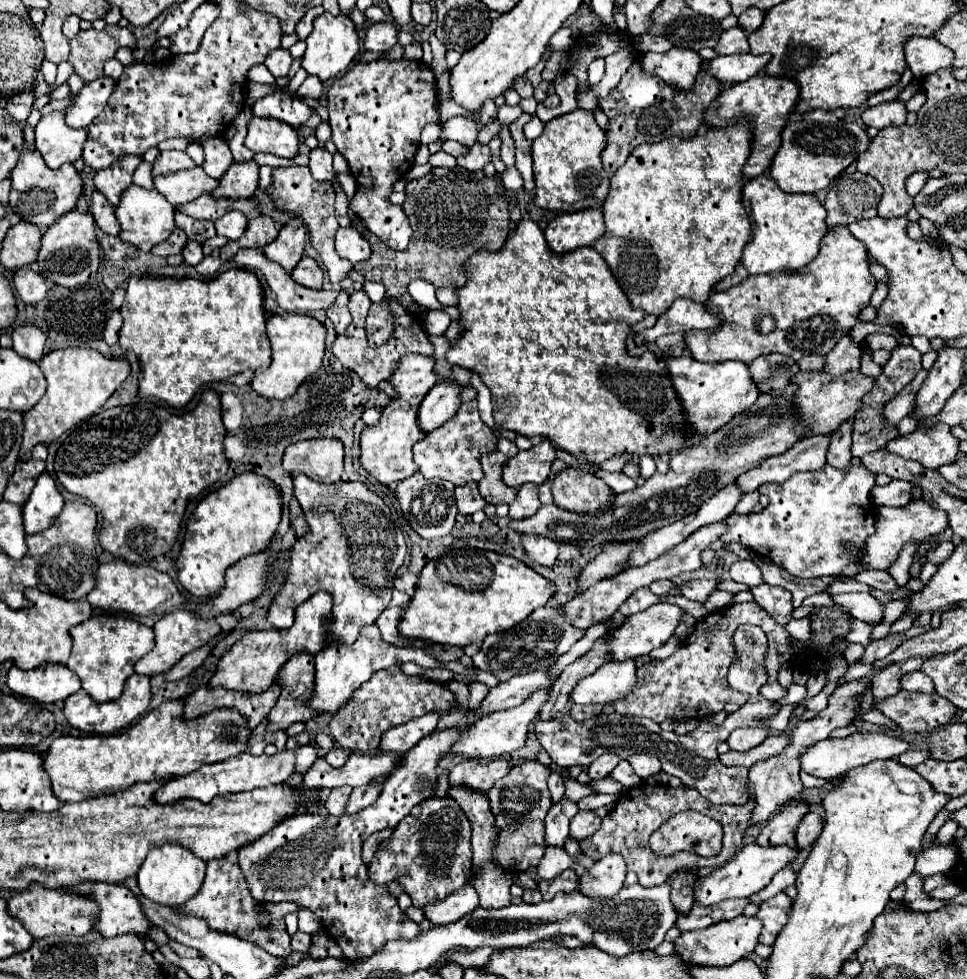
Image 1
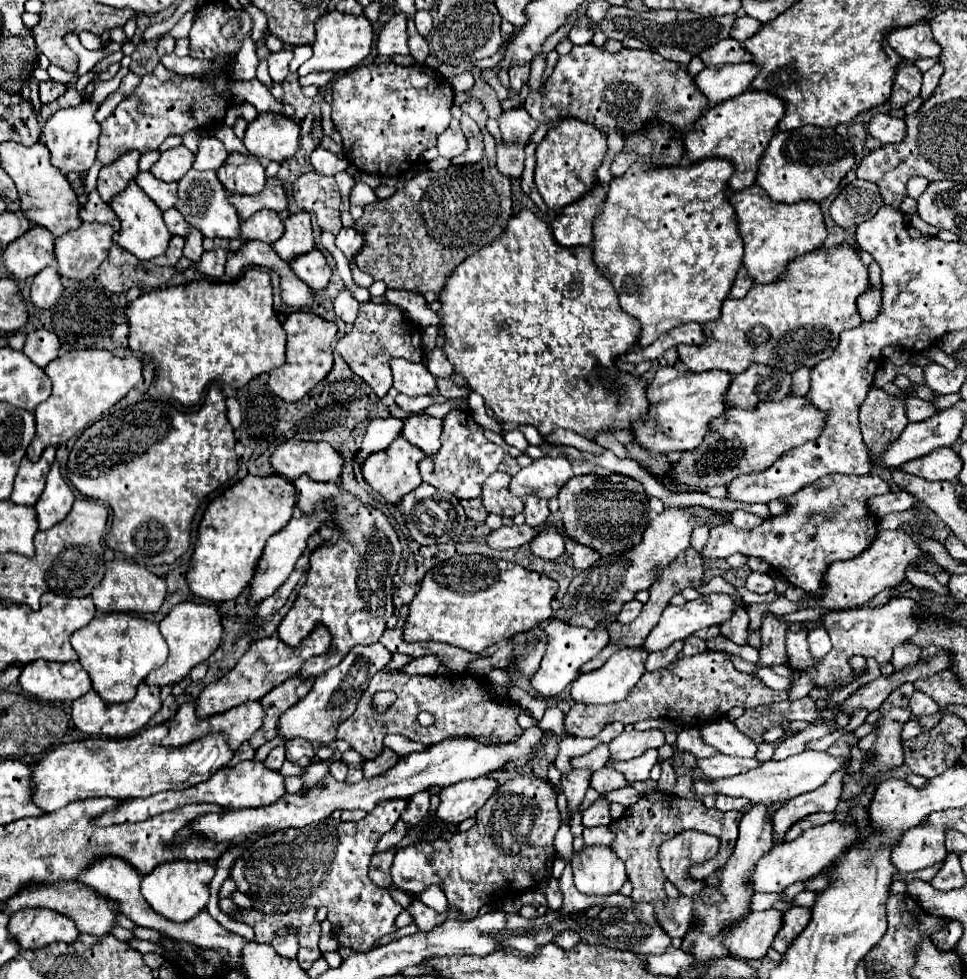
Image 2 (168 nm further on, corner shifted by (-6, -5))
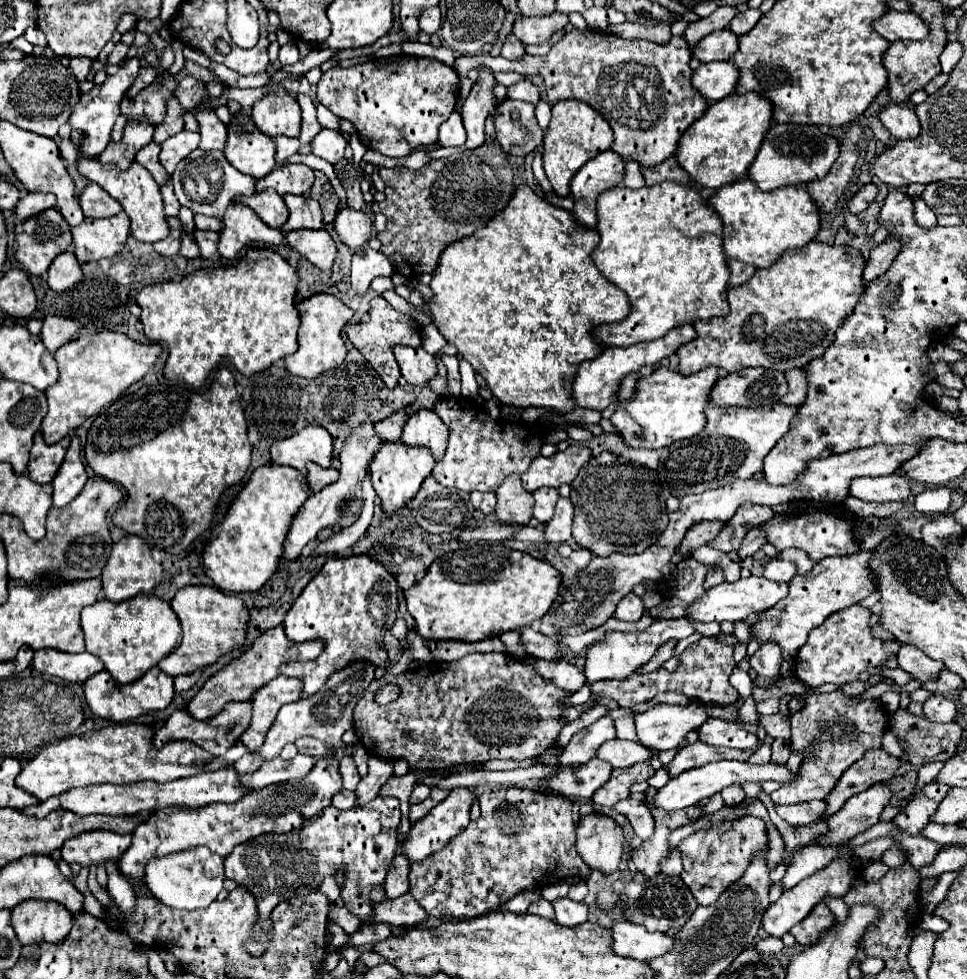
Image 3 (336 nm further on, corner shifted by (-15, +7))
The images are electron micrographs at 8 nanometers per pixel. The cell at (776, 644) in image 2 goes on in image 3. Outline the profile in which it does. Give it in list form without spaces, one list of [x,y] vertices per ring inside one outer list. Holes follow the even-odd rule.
[[[763,644],[751,658],[751,670],[755,670],[755,674],[759,678],[771,678],[777,680],[779,678],[779,668],[781,668],[781,652],[777,644]]]

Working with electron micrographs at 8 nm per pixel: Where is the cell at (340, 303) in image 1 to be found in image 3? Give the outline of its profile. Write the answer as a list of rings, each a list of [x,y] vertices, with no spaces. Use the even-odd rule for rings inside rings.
[[[361,248],[353,254],[351,266],[351,286],[355,292],[363,294],[375,276],[391,276],[393,266],[383,252]]]

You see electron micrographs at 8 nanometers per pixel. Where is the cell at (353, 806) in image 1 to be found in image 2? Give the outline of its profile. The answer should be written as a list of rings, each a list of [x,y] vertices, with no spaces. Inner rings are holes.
[[[338,810],[338,812],[332,812],[332,818],[336,818],[336,820],[354,820],[354,822],[358,822],[364,816],[366,816],[364,810]]]

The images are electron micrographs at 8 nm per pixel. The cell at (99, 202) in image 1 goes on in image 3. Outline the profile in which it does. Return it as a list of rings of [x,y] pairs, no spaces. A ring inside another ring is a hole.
[[[89,182],[79,194],[79,206],[85,218],[107,218],[123,210],[117,200],[111,200],[111,196],[107,196],[107,192],[93,182]]]

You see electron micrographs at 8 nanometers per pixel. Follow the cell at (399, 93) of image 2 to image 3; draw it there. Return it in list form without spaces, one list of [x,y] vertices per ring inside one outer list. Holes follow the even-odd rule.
[[[405,54],[369,60],[365,64],[357,64],[351,68],[331,68],[321,76],[317,84],[317,100],[325,108],[329,108],[339,118],[349,120],[357,128],[357,134],[367,148],[393,158],[409,156],[417,146],[437,142],[437,128],[453,112],[457,92],[459,92],[459,78],[453,68],[431,58],[417,58]]]

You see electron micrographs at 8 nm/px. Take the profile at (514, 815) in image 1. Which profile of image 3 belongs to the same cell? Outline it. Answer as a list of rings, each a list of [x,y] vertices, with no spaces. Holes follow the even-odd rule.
[[[495,788],[491,792],[483,792],[479,796],[479,806],[481,806],[481,816],[479,820],[471,822],[455,840],[451,840],[451,844],[447,844],[447,848],[443,848],[443,852],[435,852],[435,856],[427,856],[427,860],[421,860],[419,864],[411,864],[411,872],[409,872],[409,882],[411,882],[411,896],[423,906],[423,910],[429,916],[481,916],[485,912],[497,912],[507,900],[511,900],[515,894],[529,890],[529,888],[543,888],[549,884],[555,884],[567,876],[581,876],[583,880],[589,878],[591,868],[581,860],[581,856],[575,850],[575,822],[571,816],[571,800],[567,800],[565,796],[539,796],[537,792],[531,792],[529,788],[519,790],[519,788]]]

